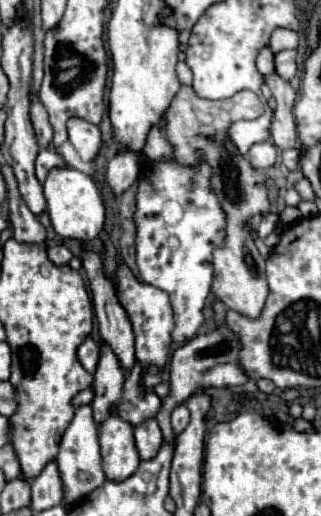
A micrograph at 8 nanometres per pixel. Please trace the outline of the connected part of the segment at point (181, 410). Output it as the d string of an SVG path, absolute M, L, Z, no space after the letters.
M179 405L173 409L171 413L171 425L173 425L173 433L179 435L189 423L189 409L185 405Z

